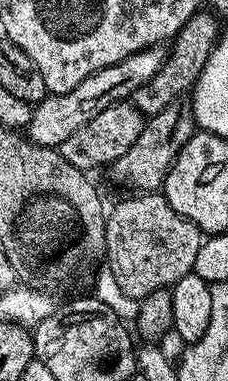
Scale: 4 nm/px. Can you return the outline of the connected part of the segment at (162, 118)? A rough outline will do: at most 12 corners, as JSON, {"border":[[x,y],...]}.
{"border":[[186,101],[149,116],[115,181],[157,192],[195,130]]}

